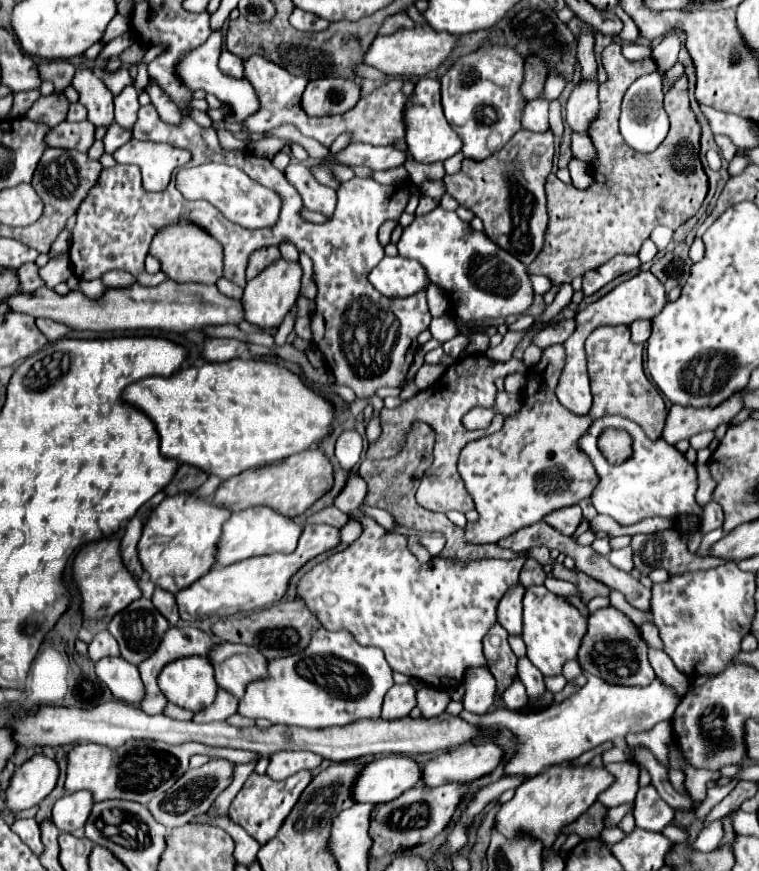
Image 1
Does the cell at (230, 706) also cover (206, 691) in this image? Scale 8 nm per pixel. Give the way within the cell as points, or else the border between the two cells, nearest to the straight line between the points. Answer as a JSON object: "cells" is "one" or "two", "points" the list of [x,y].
{"cells":"two","points":[[195,712],[198,712],[199,710],[205,709],[207,706],[212,705],[212,703],[214,703],[215,701],[216,695],[218,694],[219,688]]}

